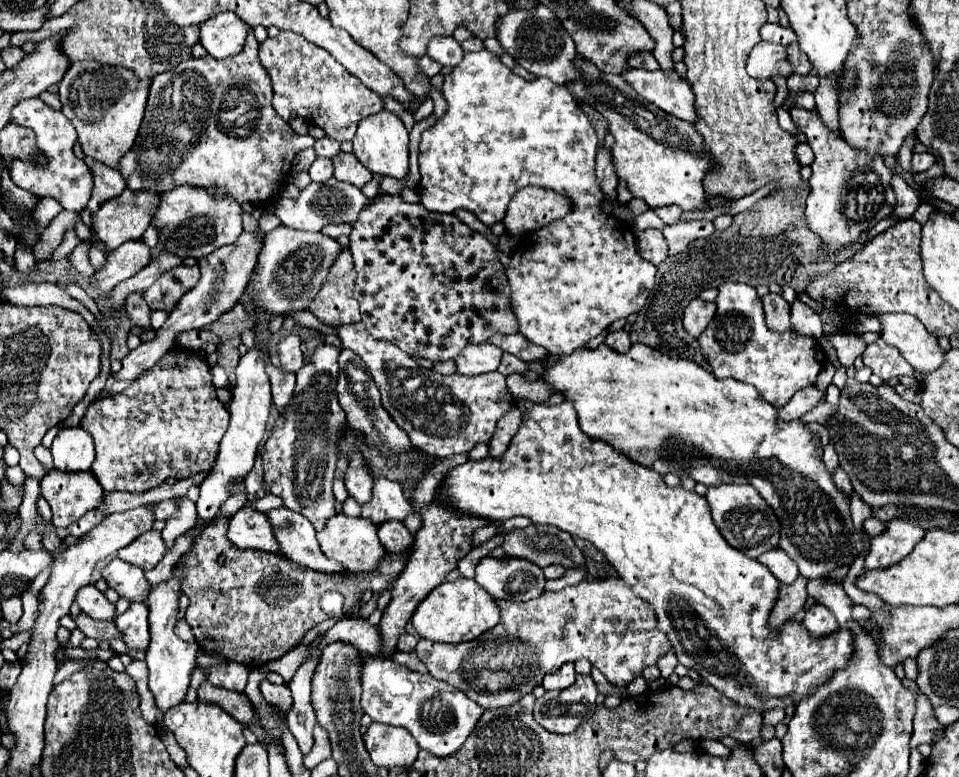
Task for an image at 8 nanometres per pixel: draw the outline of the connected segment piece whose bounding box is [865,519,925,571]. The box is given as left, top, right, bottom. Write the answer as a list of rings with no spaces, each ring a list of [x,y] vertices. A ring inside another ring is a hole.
[[[891,519],[887,531],[871,539],[871,551],[865,557],[865,571],[871,569],[887,569],[913,551],[913,547],[923,539],[925,531],[917,529],[917,525],[909,525],[909,521]]]

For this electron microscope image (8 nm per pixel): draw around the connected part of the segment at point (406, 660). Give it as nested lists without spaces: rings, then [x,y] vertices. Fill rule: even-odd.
[[[397,651],[393,655],[393,661],[397,661],[399,665],[411,669],[411,671],[419,671],[419,673],[427,673],[425,665],[421,663],[421,659],[415,655],[415,653],[403,653],[403,651]]]

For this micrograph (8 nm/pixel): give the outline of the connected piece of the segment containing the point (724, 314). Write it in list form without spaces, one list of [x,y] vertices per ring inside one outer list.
[[[745,283],[719,285],[715,305],[717,313],[713,321],[697,339],[715,377],[731,377],[753,385],[759,391],[759,397],[777,409],[785,405],[799,389],[815,383],[825,363],[825,353],[821,357],[821,345],[813,337],[801,337],[793,331],[783,335],[773,333],[765,325],[763,305],[755,287]]]

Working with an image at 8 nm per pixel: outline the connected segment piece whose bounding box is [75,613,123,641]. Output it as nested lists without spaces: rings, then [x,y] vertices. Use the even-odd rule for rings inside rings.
[[[79,613],[75,617],[77,629],[81,629],[87,637],[97,641],[111,641],[111,639],[123,639],[117,625],[111,621],[93,621],[91,617],[85,617],[85,613]]]

